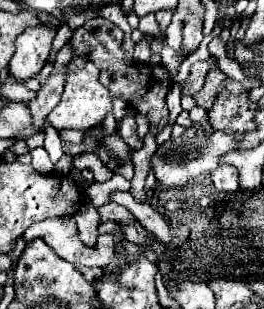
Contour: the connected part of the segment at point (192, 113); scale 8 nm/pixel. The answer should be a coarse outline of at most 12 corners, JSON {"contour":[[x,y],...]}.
{"contour":[[196,106],[189,111],[193,122],[202,123],[206,133],[212,133],[208,113]]}

